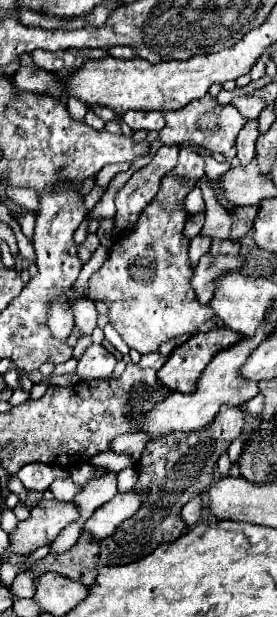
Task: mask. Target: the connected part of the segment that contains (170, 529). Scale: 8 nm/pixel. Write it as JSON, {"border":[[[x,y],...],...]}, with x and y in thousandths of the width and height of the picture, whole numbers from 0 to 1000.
{"border":[[[794,663],[794,669],[780,673],[780,682],[751,689],[751,695],[736,699],[621,702],[606,708],[549,712],[527,721],[513,744],[491,754],[498,780],[484,793],[491,799],[520,799],[520,812],[491,828],[491,835],[448,844],[448,851],[433,851],[433,857],[419,857],[419,864],[404,870],[383,870],[375,877],[332,877],[325,883],[318,874],[289,867],[282,880],[253,893],[181,896],[159,906],[116,912],[108,925],[123,925],[137,935],[166,925],[195,925],[245,938],[289,942],[296,948],[332,948],[339,945],[332,935],[347,932],[354,916],[404,916],[404,919],[462,916],[549,896],[578,880],[635,877],[671,857],[650,838],[650,825],[700,802],[751,793],[773,773],[773,754],[787,741],[830,724],[830,718],[852,708],[866,708],[874,689],[881,689],[874,663]]]}

